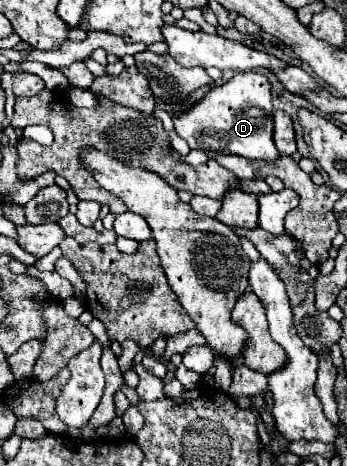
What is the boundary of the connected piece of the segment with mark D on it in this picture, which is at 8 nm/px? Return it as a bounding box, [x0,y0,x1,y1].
[172,72,278,158]

